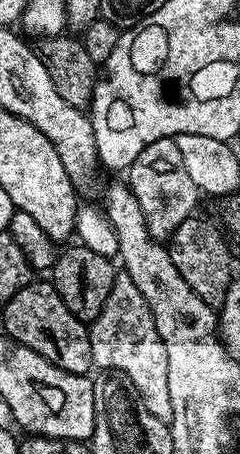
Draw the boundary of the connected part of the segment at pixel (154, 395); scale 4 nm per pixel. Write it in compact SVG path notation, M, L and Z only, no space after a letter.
M117 275L99 318L91 321L88 329L94 365L101 370L118 368L127 374L127 378L135 382L135 390L139 390L147 410L151 410L159 422L169 424L173 411L171 390L167 390L167 346L163 346L163 338L159 338L147 298L139 294L139 286L135 286L129 276Z

